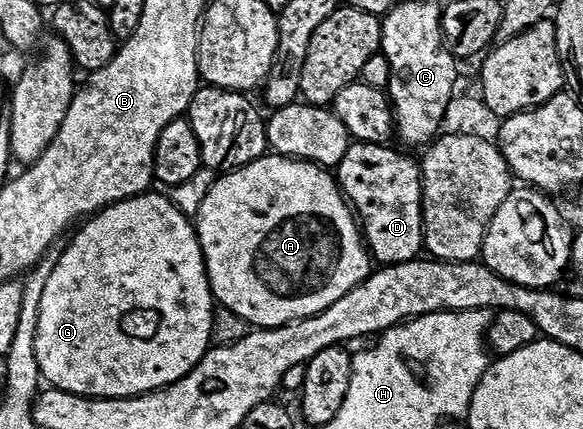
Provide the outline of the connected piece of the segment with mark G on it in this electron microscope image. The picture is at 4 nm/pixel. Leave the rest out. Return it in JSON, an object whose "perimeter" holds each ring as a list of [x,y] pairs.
{"perimeter":[[[155,192],[138,193],[136,197],[126,197],[123,201],[104,205],[98,213],[88,216],[82,222],[83,230],[71,242],[66,242],[57,267],[53,267],[53,275],[49,275],[49,283],[45,283],[45,295],[41,295],[41,307],[37,315],[35,354],[42,380],[48,386],[79,393],[82,397],[136,397],[138,393],[147,393],[150,389],[163,389],[184,377],[203,358],[203,354],[212,344],[211,284],[207,278],[201,243],[195,233],[192,218],[179,210],[170,196],[163,194],[162,197]]]}

